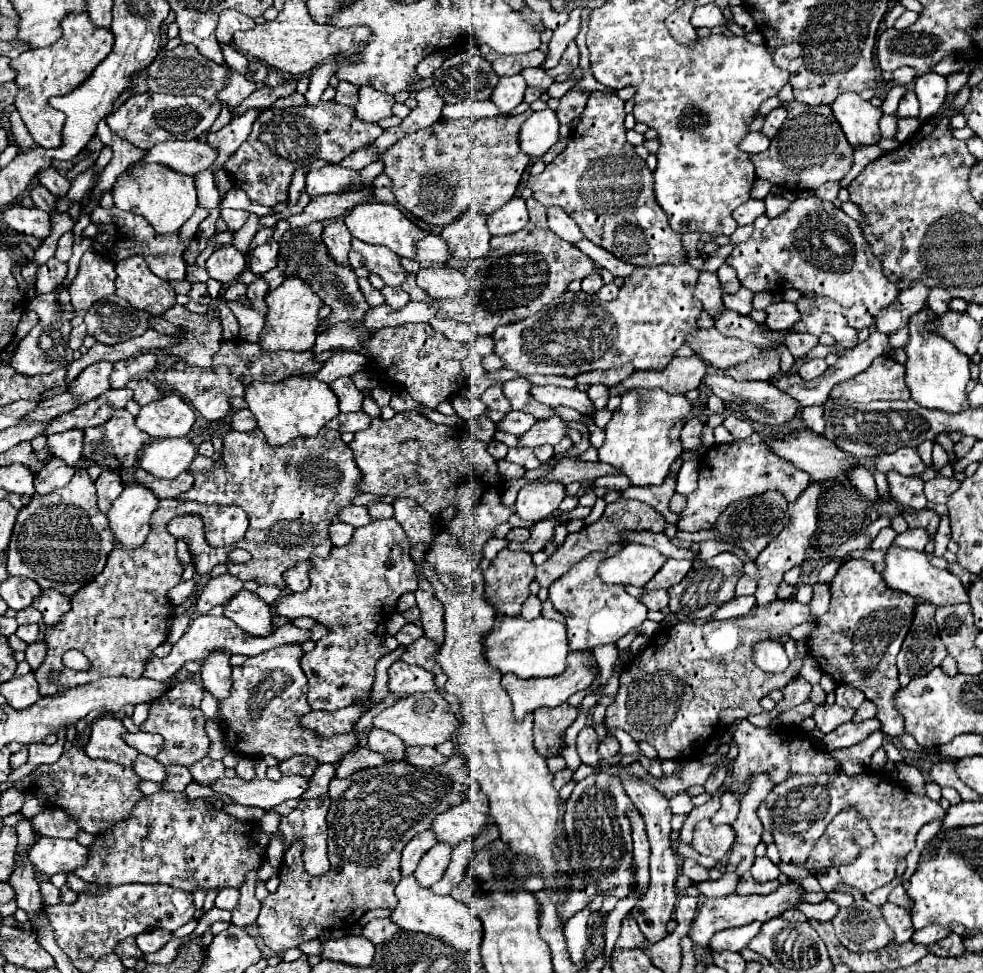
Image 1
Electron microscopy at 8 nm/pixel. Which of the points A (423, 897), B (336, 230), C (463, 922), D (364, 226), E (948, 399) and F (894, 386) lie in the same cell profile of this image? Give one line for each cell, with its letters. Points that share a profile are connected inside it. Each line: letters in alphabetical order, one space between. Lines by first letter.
A C
B
D
E
F

